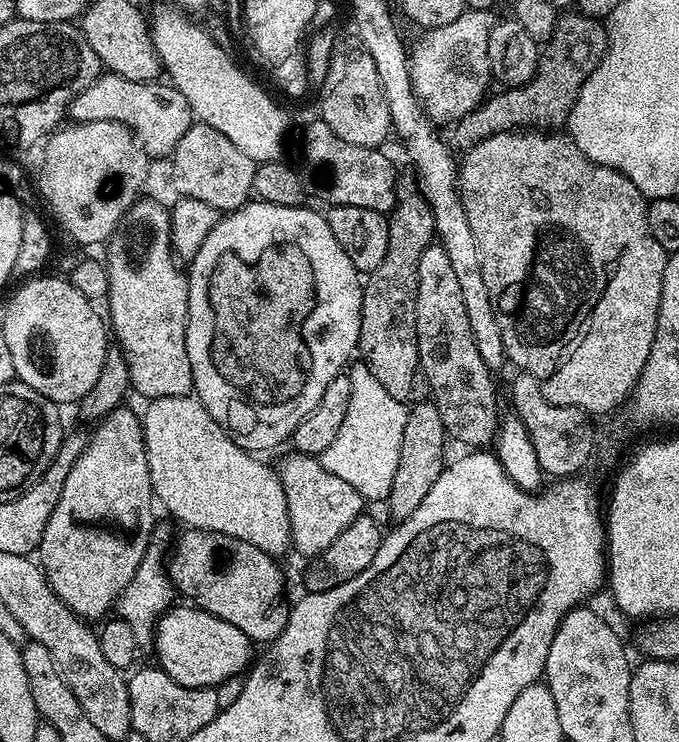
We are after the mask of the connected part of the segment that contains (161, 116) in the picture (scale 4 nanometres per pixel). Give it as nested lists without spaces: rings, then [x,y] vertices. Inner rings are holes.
[[[101,74],[82,94],[72,100],[67,115],[75,123],[82,122],[118,122],[125,124],[140,141],[149,157],[171,157],[172,152],[182,142],[182,134],[194,122],[194,117],[186,98],[171,83],[163,82],[130,82],[111,74]]]

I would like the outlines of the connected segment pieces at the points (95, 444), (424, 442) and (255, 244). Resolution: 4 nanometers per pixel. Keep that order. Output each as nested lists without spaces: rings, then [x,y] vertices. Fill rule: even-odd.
[[[121,406],[93,428],[96,429],[90,432],[88,444],[82,450],[78,462],[74,462],[74,466],[70,466],[70,474],[66,474],[62,498],[58,498],[58,506],[54,506],[50,522],[46,522],[46,530],[38,549],[38,563],[54,594],[66,607],[88,622],[99,621],[113,611],[116,601],[134,578],[146,554],[154,528],[154,493],[150,482],[150,466],[146,462],[146,442],[141,417],[137,413],[135,416],[128,406]]]
[[[413,403],[408,408],[406,427],[402,430],[402,450],[398,450],[398,470],[394,470],[394,486],[390,486],[390,494],[386,501],[388,512],[396,522],[410,518],[410,514],[414,514],[418,506],[422,506],[422,498],[430,494],[430,486],[438,482],[446,467],[446,459],[444,460],[446,433],[442,426],[442,414],[438,414],[435,403],[427,403]]]
[[[253,199],[221,218],[218,226],[210,230],[206,242],[202,242],[198,254],[186,268],[186,354],[190,354],[194,395],[210,414],[210,418],[214,418],[214,422],[218,422],[224,428],[234,443],[253,454],[265,454],[264,452],[270,451],[271,448],[276,448],[279,444],[287,445],[291,441],[292,431],[296,429],[298,422],[302,422],[302,418],[306,418],[306,414],[310,414],[310,410],[318,406],[318,398],[322,398],[326,386],[330,386],[330,382],[334,382],[334,378],[345,371],[360,343],[360,311],[364,293],[362,274],[356,269],[354,262],[350,262],[346,250],[338,246],[338,238],[334,238],[334,230],[330,230],[327,215],[320,213],[319,216],[314,209],[308,207],[274,206],[264,200]]]

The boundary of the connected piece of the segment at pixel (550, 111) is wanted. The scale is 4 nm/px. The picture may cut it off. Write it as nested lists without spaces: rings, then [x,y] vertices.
[[[568,10],[557,19],[556,29],[547,44],[543,45],[539,53],[536,72],[529,81],[520,87],[509,87],[502,92],[489,95],[480,107],[466,114],[455,125],[456,144],[460,150],[467,150],[490,138],[499,132],[514,132],[517,130],[560,130],[568,123],[568,115],[576,101],[576,95],[582,90],[586,78],[600,65],[600,59],[608,48],[608,29],[595,16],[586,16],[579,10]]]

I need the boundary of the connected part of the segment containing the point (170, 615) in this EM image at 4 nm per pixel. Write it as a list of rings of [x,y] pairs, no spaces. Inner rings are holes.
[[[173,606],[156,621],[154,653],[160,659],[157,660],[159,667],[174,678],[174,682],[187,688],[215,688],[231,676],[240,676],[253,659],[253,645],[248,636],[242,634],[238,626],[222,622],[222,618],[203,608],[187,607]]]

